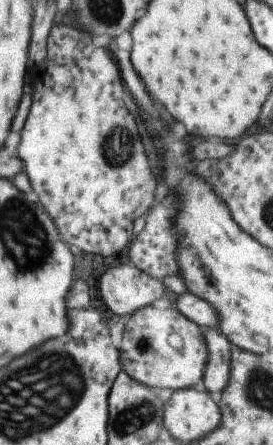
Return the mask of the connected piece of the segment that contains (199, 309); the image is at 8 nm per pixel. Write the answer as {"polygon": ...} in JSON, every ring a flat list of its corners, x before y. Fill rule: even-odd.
{"polygon":[[188,291,177,294,173,300,174,307,184,318,197,324,199,328,214,327,217,330,217,313,202,299]]}

